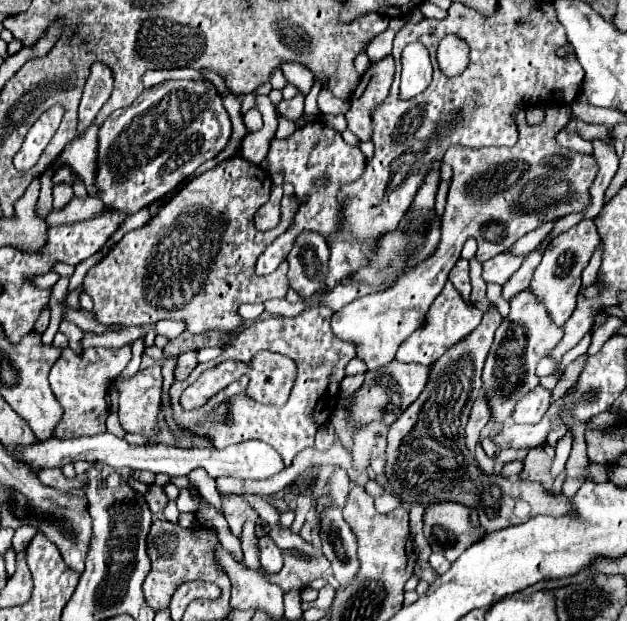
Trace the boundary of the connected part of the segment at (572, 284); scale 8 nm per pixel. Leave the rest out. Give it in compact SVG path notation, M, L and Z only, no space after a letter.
M582 220L580 224L572 226L568 232L554 238L552 244L546 248L540 264L536 266L536 272L530 282L530 292L536 298L540 298L546 312L550 314L550 320L556 326L564 326L576 308L576 294L580 290L580 274L588 266L598 240L600 236L596 232L594 220Z

